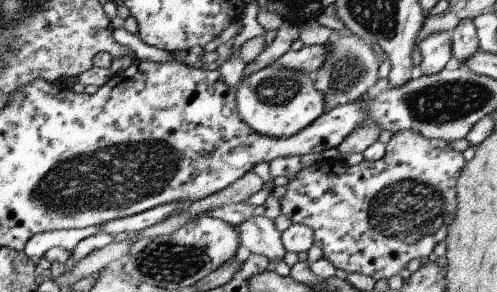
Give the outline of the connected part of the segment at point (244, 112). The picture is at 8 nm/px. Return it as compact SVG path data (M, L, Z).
M269 65L251 76L243 77L238 84L238 113L257 134L277 138L293 136L325 112L324 94L316 89L315 81L312 73Z

